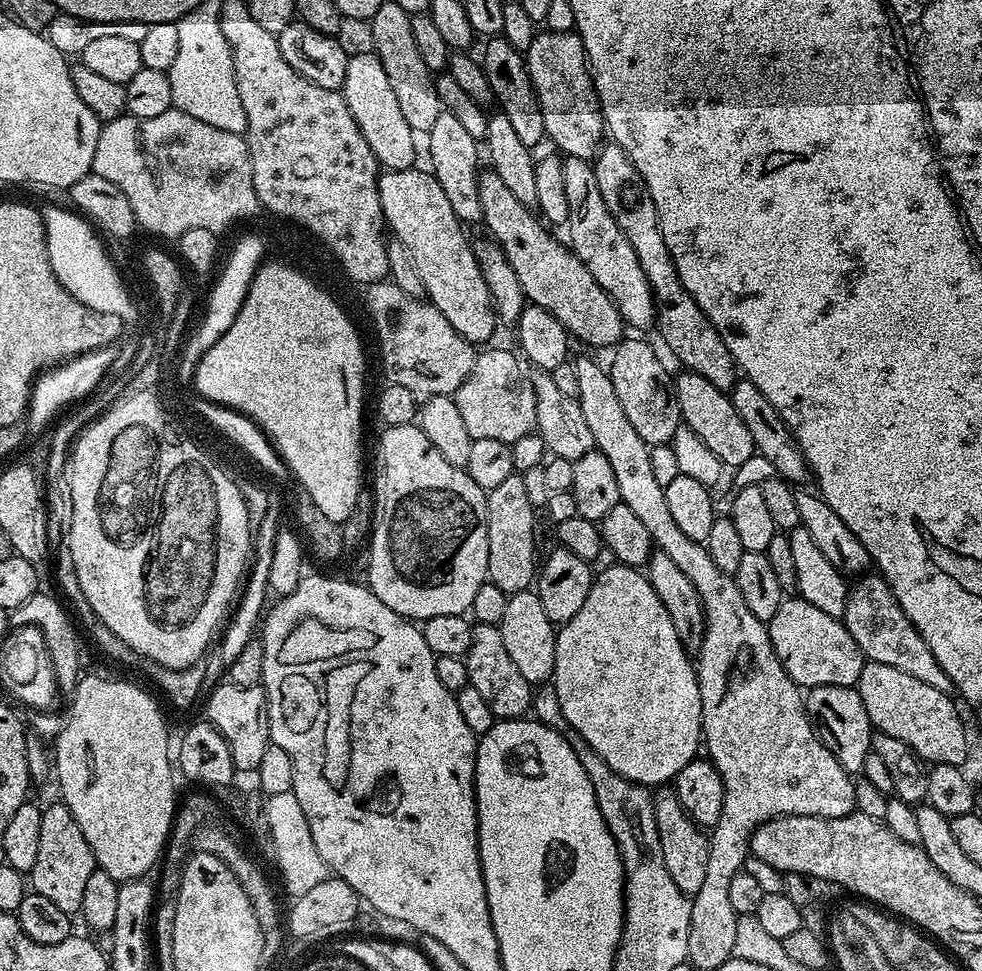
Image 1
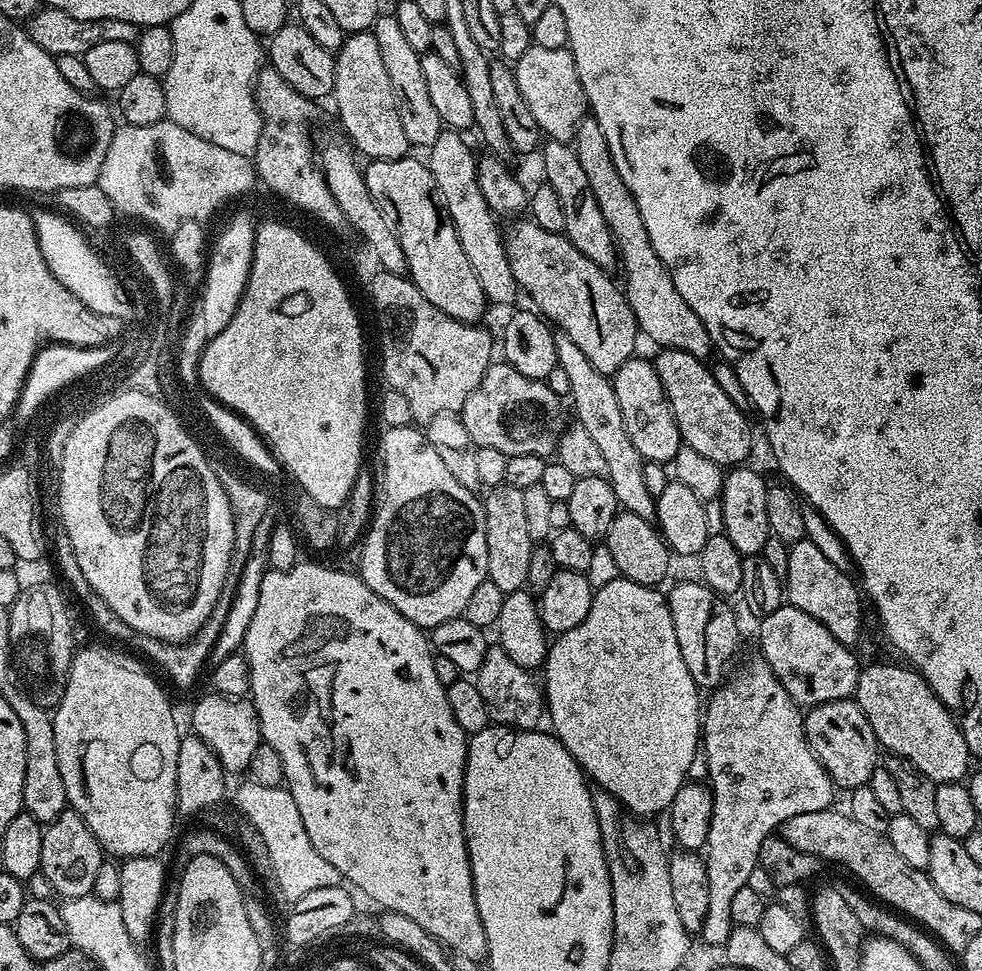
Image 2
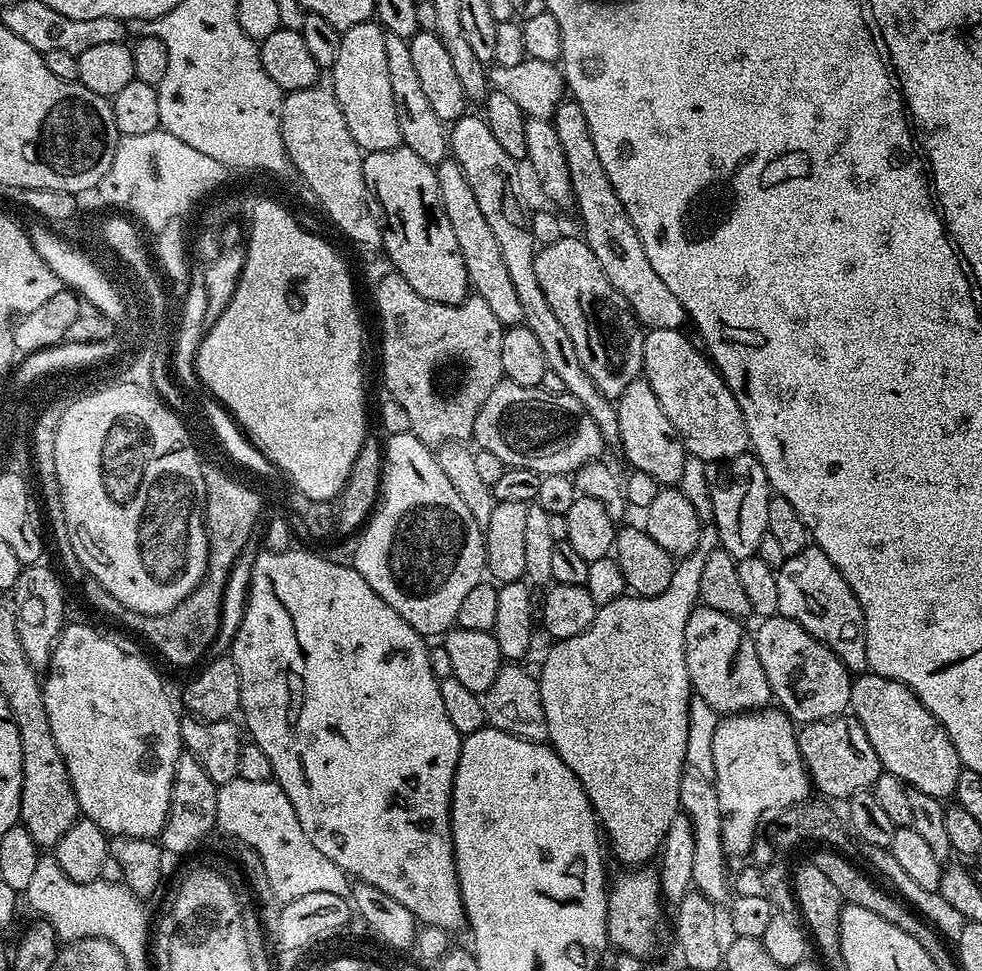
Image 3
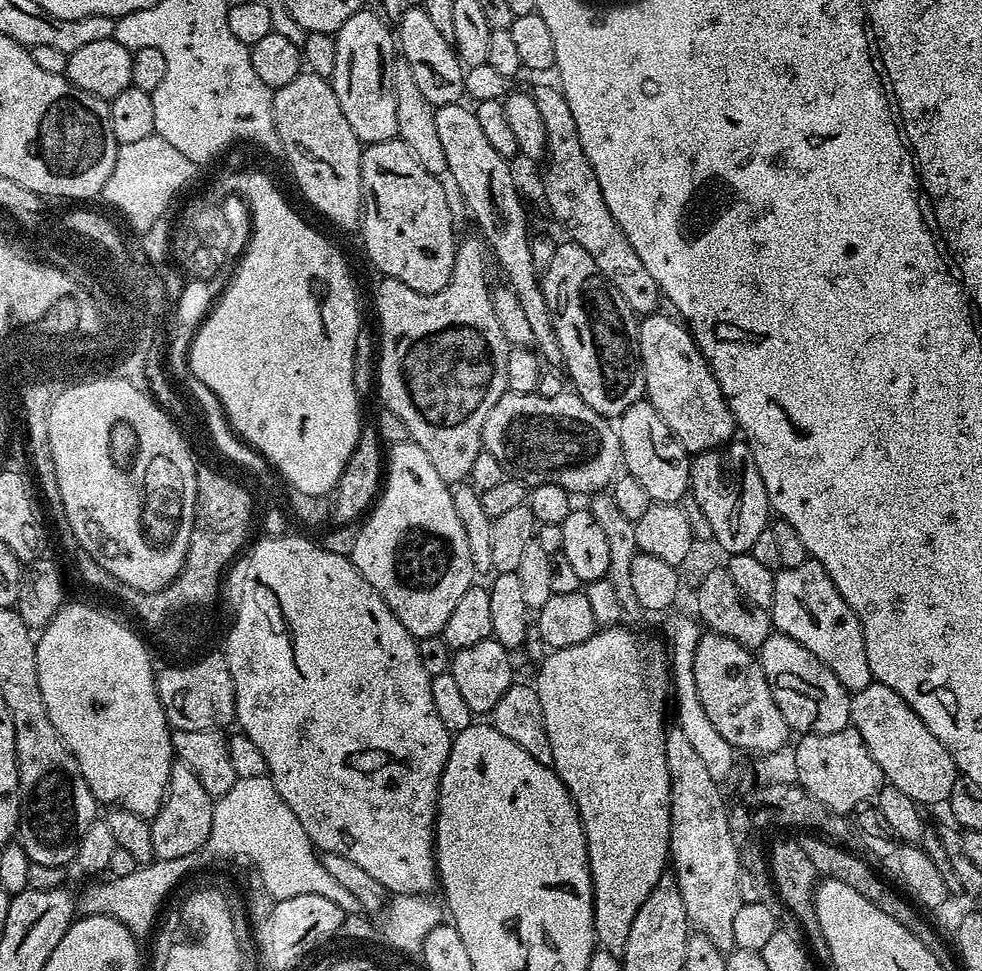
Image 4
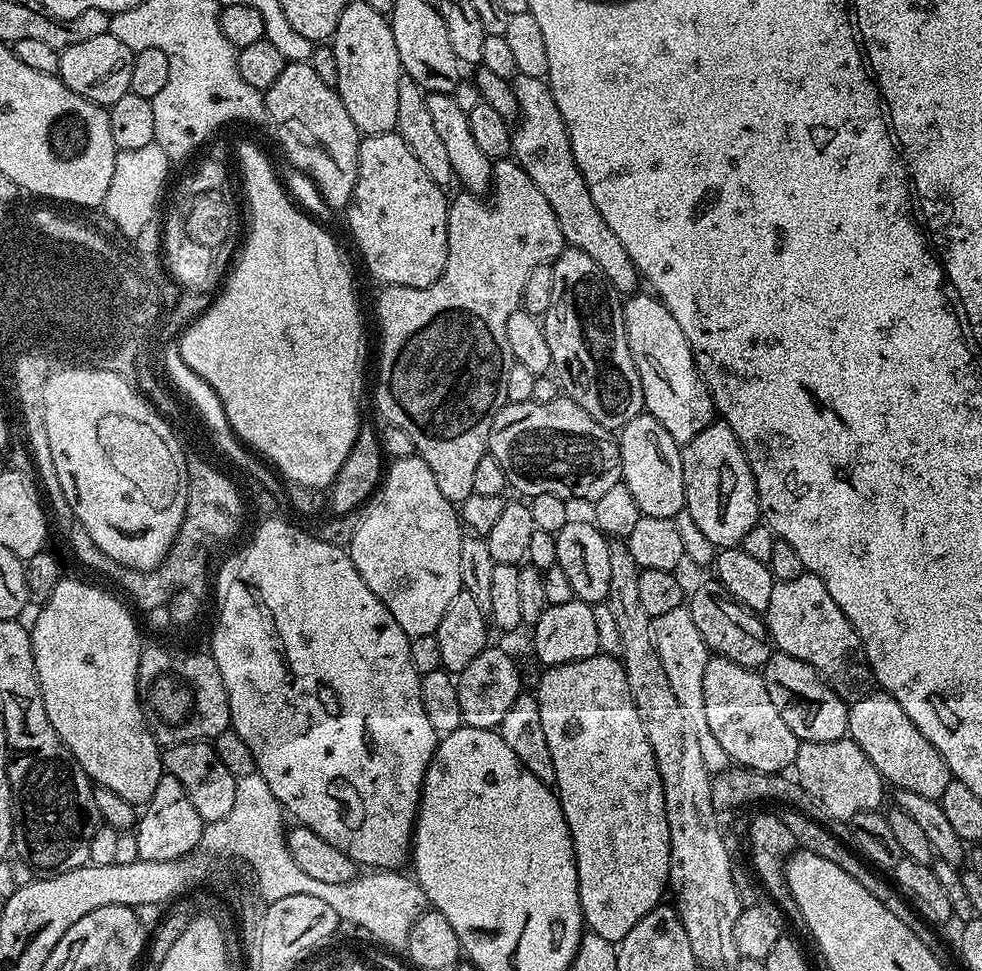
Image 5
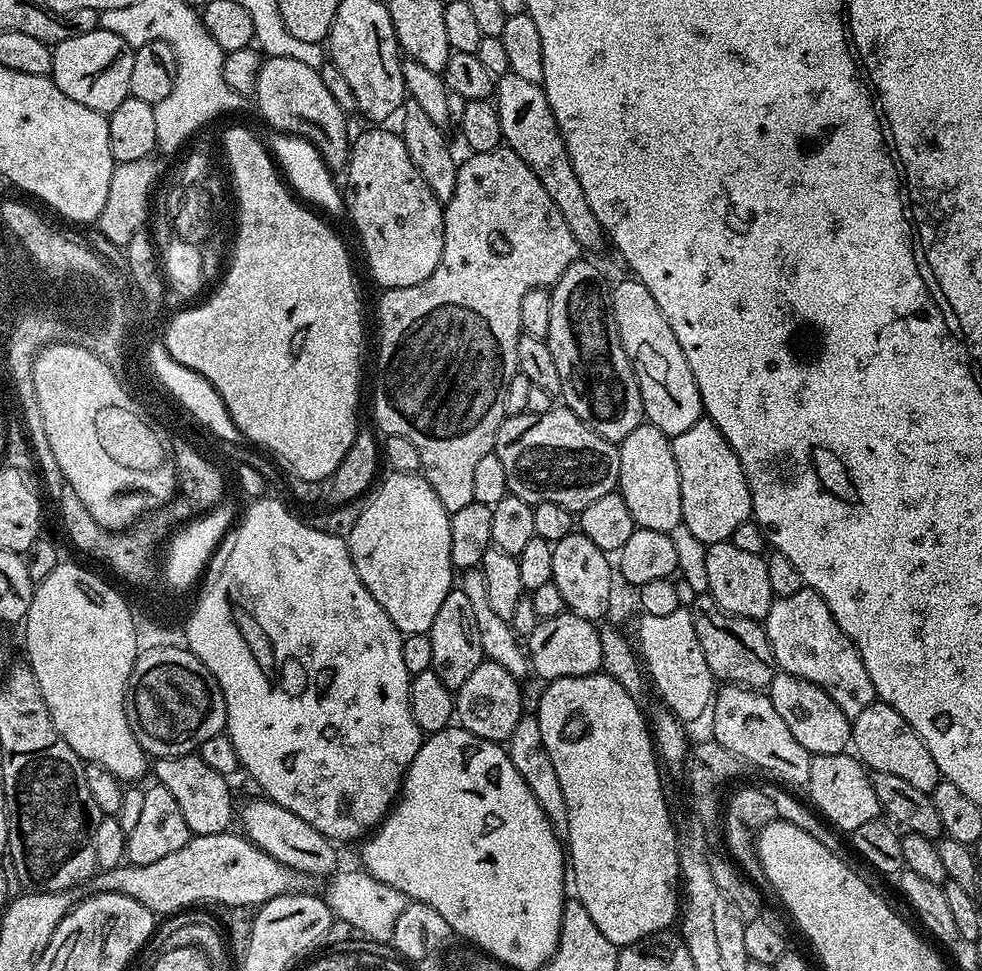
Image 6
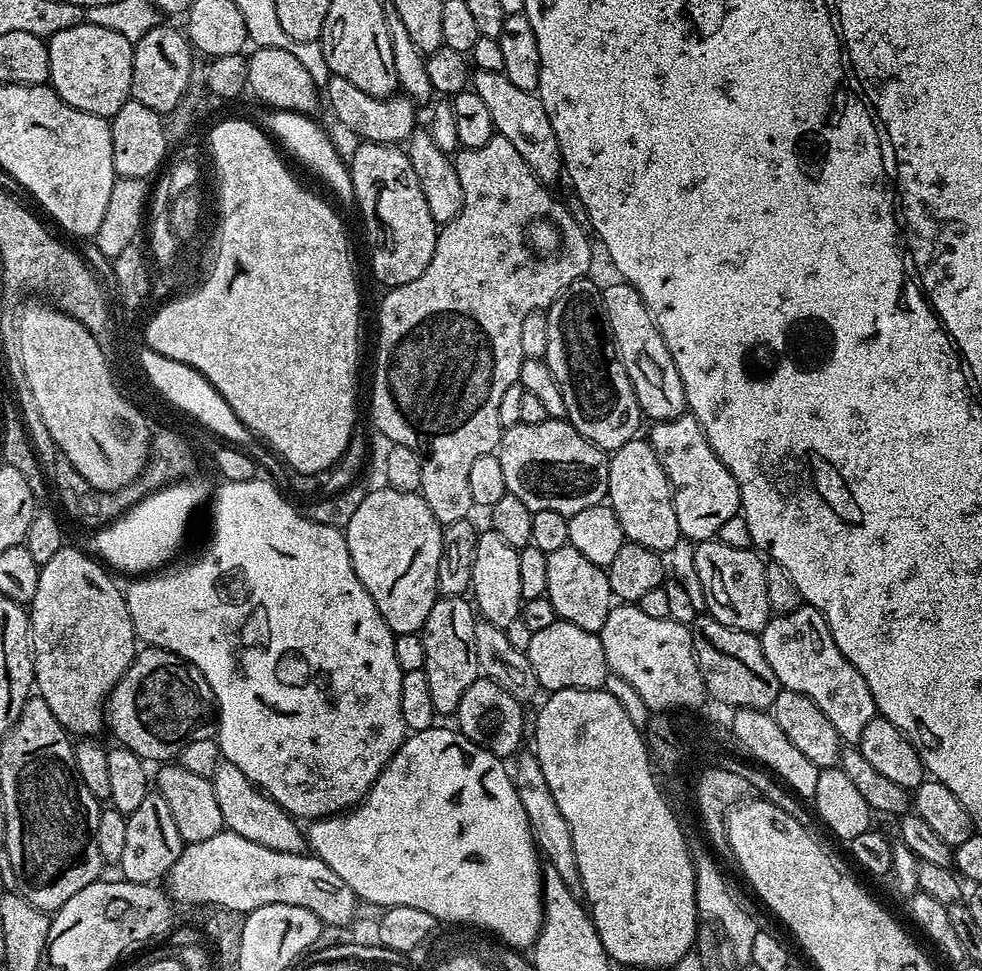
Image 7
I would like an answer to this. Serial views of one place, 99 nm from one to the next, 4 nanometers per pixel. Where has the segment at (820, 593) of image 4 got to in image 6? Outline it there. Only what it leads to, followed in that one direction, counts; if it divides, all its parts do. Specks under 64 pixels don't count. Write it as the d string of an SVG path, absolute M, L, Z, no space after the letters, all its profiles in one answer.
M810 588L798 590L798 594L773 599L768 616L762 622L768 641L772 643L775 667L792 676L814 682L849 718L862 714L866 706L877 703L874 682L866 674L866 666L854 646L854 642L834 622L830 606Z

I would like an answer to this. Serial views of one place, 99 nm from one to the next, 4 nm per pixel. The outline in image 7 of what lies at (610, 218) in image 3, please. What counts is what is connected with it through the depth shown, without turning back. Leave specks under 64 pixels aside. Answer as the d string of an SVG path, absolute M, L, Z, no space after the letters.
M476 68L471 73L470 84L486 102L490 114L494 118L494 126L497 133L506 138L506 142L514 145L514 150L526 158L526 166L530 166L532 173L546 186L552 186L556 179L561 179L564 172L564 160L560 156L560 143L554 134L554 126L550 126L550 118L542 106L539 95L536 92L518 90L510 78L506 78L503 72L494 70L482 70Z

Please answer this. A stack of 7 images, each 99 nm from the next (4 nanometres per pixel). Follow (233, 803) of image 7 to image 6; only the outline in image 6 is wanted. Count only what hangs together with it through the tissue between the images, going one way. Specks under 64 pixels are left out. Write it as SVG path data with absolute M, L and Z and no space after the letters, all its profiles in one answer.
M259 799L248 800L241 808L239 805L238 824L244 827L243 835L259 846L267 856L282 862L282 866L290 866L294 870L298 870L306 878L328 875L331 877L337 871L337 845L322 834L318 834L318 830L314 830L314 826L310 826L310 822L302 822L302 818L298 818L298 814L290 814L290 810L278 806L273 800Z

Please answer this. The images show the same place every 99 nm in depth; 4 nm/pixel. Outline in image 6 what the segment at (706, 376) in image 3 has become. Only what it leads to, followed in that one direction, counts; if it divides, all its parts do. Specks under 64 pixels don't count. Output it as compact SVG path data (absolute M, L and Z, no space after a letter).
M627 279L621 284L611 285L612 320L618 326L618 338L622 338L622 346L636 375L644 407L644 420L658 426L662 434L671 438L682 434L682 430L690 430L694 422L702 419L704 403L698 394L690 362L686 362L686 354L682 346L678 346L678 338L674 338L674 330L670 330L666 314L658 310L654 294L646 290L641 280Z

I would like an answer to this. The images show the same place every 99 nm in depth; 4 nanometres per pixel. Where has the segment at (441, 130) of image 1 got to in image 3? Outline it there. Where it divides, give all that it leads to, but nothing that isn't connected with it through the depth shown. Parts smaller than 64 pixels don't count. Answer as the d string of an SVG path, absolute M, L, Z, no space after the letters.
M451 158L435 165L438 178L438 194L442 194L442 210L446 210L446 218L450 218L450 226L454 230L454 239L458 241L458 250L462 250L462 258L466 262L468 283L480 296L498 322L505 326L522 324L524 315L518 297L514 295L514 286L510 282L510 274L506 270L506 262L502 262L502 250L498 250L498 241L478 206L478 198L474 198L474 190L470 190L470 182L466 182L466 174L462 174L462 166Z

